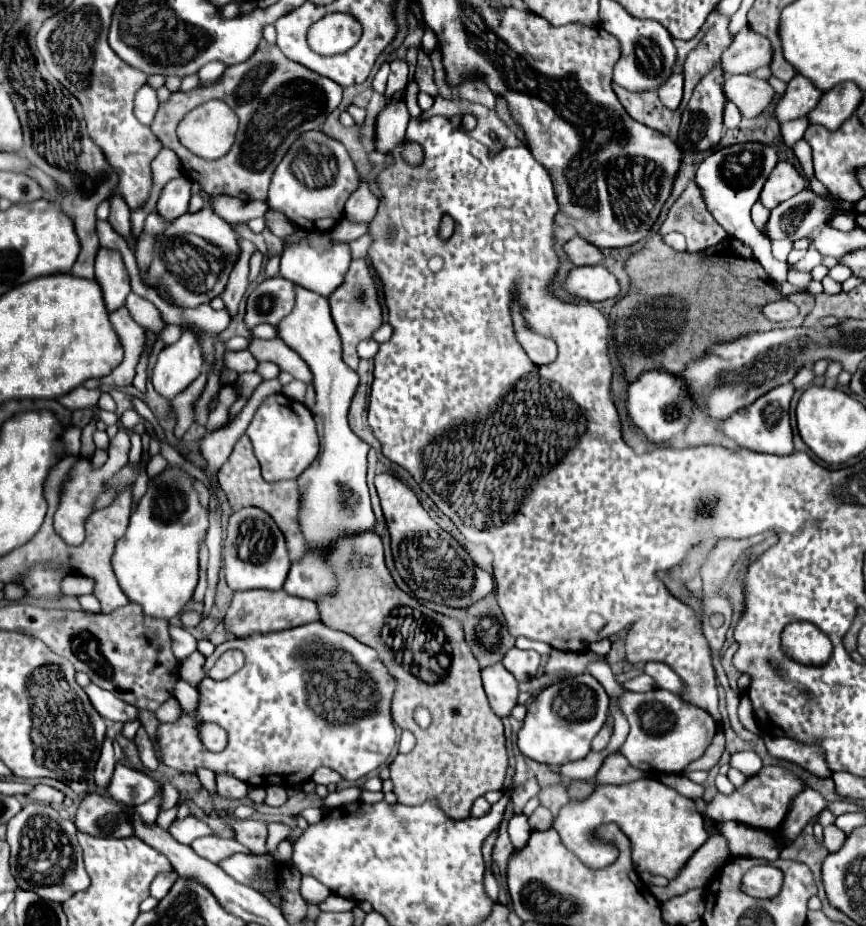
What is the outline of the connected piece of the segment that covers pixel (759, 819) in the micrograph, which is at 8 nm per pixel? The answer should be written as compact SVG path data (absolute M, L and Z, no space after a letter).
M767 765L763 767L757 775L749 777L741 787L737 787L731 795L721 795L717 793L715 799L707 805L707 817L711 821L739 821L747 827L753 829L763 829L763 831L779 831L785 815L791 809L793 799L805 789L805 783L789 769L779 767L779 765Z

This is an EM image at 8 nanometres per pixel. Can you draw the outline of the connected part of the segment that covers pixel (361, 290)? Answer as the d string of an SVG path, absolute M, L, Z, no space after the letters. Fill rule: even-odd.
M365 259L351 261L349 271L345 275L345 281L341 283L341 287L337 287L329 295L329 305L331 305L333 321L337 325L341 341L343 341L343 361L351 369L357 369L357 363L359 363L357 351L355 351L357 343L363 339L369 339L373 335L373 331L379 329L383 323L383 313L381 313L381 305L379 305L379 291L377 291L375 279L373 279Z

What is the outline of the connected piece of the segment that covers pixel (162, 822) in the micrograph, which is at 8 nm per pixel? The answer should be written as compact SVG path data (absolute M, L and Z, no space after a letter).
M180 801L173 808L159 813L156 822L161 828L168 830L170 823L176 817L179 804Z

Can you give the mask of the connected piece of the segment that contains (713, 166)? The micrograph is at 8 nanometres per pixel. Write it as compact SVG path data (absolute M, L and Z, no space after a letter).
M755 141L733 143L733 145L727 145L723 149L713 151L699 165L695 183L701 189L703 199L707 203L707 209L717 219L717 223L721 223L731 237L735 237L735 233L739 233L739 241L753 247L757 261L771 275L771 279L777 283L783 283L787 279L789 265L783 261L777 261L773 257L771 241L765 239L751 221L751 207L759 199L759 193L761 193L761 189L763 189L763 185L765 185L765 181L767 181L767 177L775 165L777 165L777 149L775 147L765 145L765 143L755 143Z

